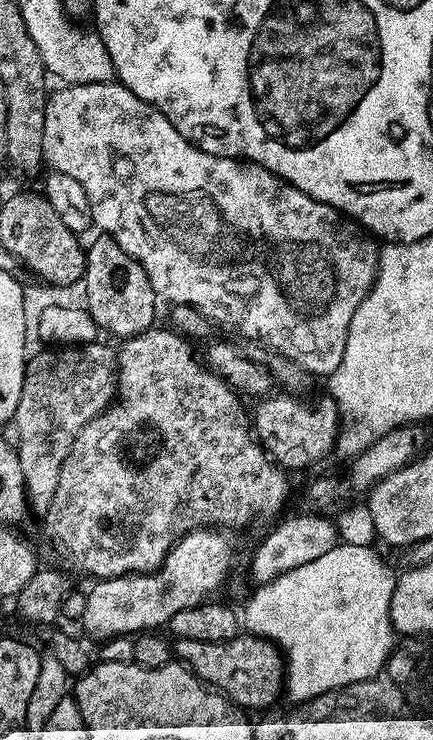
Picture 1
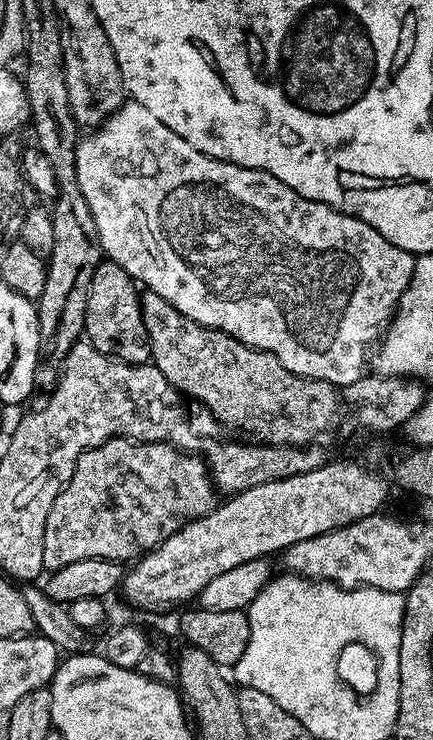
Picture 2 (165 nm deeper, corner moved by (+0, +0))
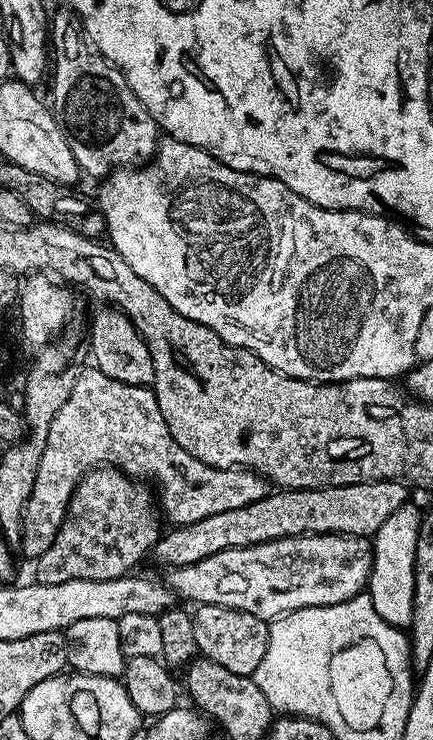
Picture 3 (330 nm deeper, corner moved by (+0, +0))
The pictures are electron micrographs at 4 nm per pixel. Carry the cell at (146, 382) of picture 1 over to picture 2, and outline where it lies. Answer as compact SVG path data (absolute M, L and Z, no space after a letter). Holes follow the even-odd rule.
M117 438L107 440L102 446L86 450L78 458L74 474L70 482L54 498L54 506L50 506L50 514L46 518L46 530L44 531L44 549L42 550L42 562L49 573L56 572L62 566L70 566L70 562L82 562L86 558L106 558L107 560L119 560L121 562L132 562L144 555L152 548L156 548L170 534L174 534L182 526L186 526L192 520L204 516L212 511L218 503L218 492L212 483L212 473L205 461L199 455L189 454L173 444L159 443L146 444L138 440L126 440Z

